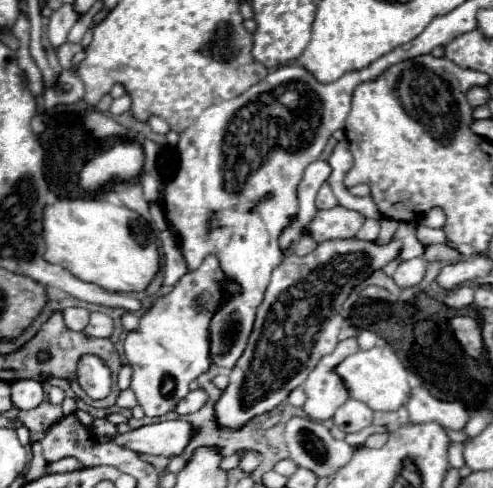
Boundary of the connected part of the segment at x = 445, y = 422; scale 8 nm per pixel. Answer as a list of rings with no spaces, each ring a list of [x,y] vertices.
[[[413,388],[411,400],[407,402],[411,422],[437,422],[443,428],[463,432],[465,424],[469,422],[469,410],[463,408],[457,400],[445,402],[433,398],[427,388]]]

